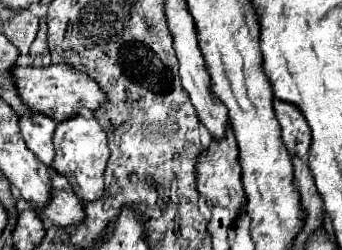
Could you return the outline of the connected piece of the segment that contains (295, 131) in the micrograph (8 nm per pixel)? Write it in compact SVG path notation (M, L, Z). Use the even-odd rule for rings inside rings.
M274 99L274 111L282 127L282 139L286 149L300 159L306 157L312 135L304 115L294 105L288 105L286 101L280 99Z

